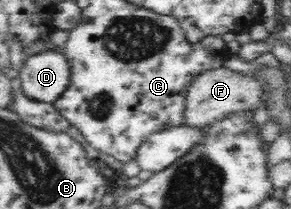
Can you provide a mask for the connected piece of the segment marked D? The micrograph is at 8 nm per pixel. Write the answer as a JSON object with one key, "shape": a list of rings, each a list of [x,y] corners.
{"shape":[[[52,48],[29,56],[18,72],[16,84],[32,100],[55,102],[70,81],[70,61],[61,49]]]}

